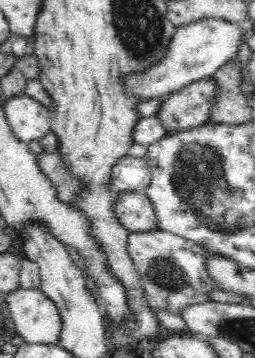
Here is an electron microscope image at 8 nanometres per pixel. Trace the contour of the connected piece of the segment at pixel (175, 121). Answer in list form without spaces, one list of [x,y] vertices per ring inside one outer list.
[[[204,77],[192,85],[182,87],[162,99],[156,113],[158,121],[166,129],[166,135],[180,135],[188,129],[212,123],[212,111],[220,97],[220,83],[214,77]]]

